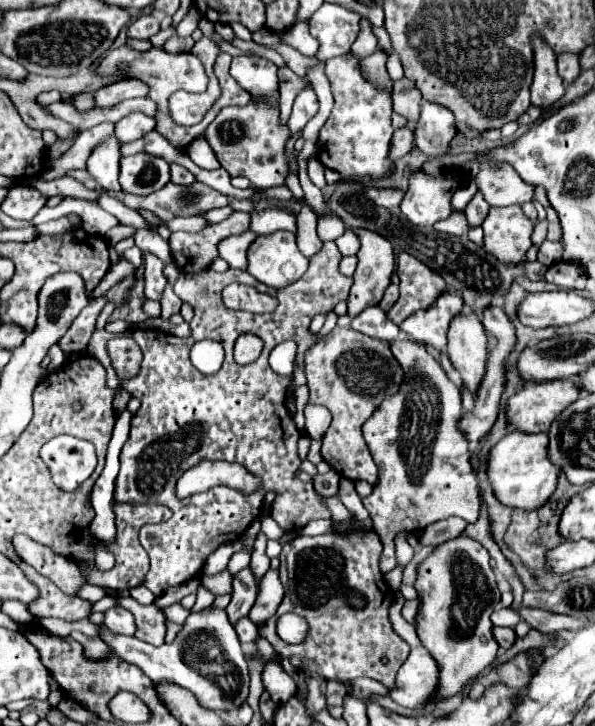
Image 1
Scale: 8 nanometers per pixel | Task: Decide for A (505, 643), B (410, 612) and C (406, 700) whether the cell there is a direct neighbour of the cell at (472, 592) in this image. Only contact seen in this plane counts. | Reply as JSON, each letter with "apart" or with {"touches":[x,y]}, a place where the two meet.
{"A":{"touches":[495,639]},"B":{"touches":[418,609]},"C":{"touches":[431,657]}}

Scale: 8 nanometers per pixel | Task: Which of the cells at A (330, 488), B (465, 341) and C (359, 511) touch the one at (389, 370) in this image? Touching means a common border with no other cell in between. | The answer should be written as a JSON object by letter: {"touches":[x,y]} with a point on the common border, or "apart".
{"A":{"touches":[337,472]},"B":"apart","C":{"touches":[347,478]}}

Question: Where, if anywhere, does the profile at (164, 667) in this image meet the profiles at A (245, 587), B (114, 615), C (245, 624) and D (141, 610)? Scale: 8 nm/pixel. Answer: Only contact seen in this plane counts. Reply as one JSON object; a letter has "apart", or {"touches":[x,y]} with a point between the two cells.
{"A":{"touches":[228,617]},"B":{"touches":[117,632]},"C":{"touches":[237,635]},"D":{"touches":[148,642]}}

